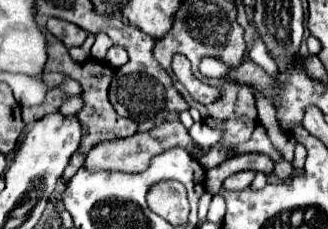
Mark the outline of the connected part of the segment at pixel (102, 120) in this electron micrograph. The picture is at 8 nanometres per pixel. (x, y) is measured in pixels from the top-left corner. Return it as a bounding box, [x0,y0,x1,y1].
[44,28,136,182]

